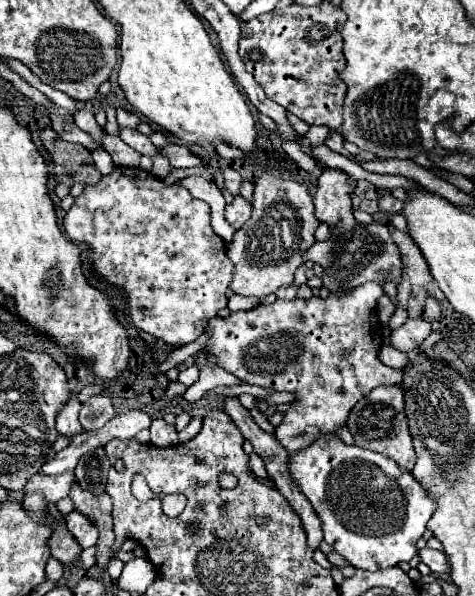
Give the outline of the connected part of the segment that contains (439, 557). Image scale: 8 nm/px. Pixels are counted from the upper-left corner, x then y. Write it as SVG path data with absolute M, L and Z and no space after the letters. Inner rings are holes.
M425 547L425 549L421 549L421 551L419 551L419 555L421 555L421 561L423 561L423 563L433 571L433 573L443 575L443 577L447 577L447 575L449 575L451 567L449 567L447 555L445 555L443 551L433 551L433 549Z

